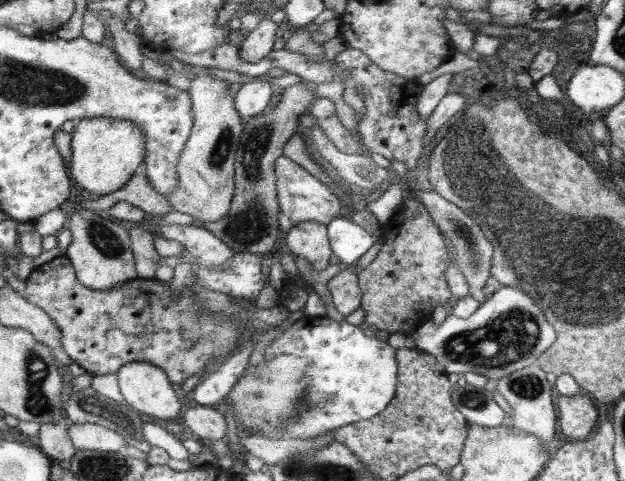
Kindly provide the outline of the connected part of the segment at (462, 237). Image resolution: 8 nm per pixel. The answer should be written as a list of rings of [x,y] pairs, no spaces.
[[[408,185],[408,193],[416,195],[418,200],[426,207],[428,214],[432,217],[432,221],[436,223],[436,226],[440,229],[440,233],[444,235],[446,246],[448,248],[454,247],[454,263],[467,280],[469,295],[479,300],[481,304],[484,303],[484,300],[486,300],[484,286],[486,286],[486,280],[491,276],[490,267],[494,247],[484,238],[484,234],[478,228],[478,224],[464,210],[458,208],[453,202],[446,200],[446,198],[440,196],[434,190],[414,193],[412,191],[413,188],[413,185]]]

